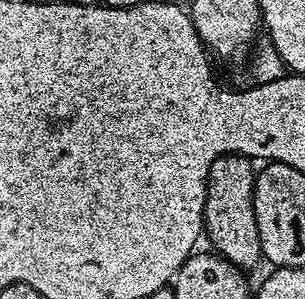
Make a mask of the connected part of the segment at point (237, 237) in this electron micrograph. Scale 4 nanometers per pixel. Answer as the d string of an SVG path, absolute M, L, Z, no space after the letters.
M228 153L215 163L207 179L207 199L205 200L204 236L209 237L212 252L225 258L242 271L250 271L262 264L259 227L255 223L255 203L253 202L253 179L255 165L250 158Z

